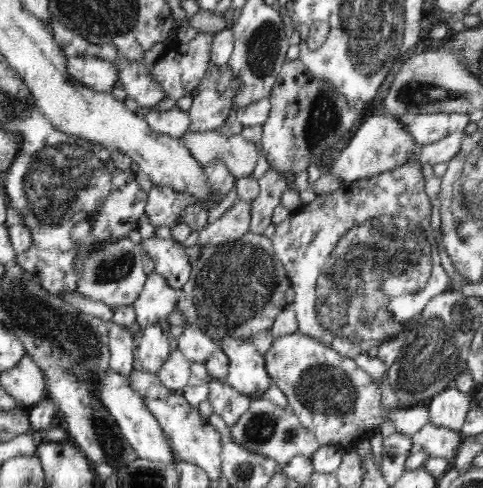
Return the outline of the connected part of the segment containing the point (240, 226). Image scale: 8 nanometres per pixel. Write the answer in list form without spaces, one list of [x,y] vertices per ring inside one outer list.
[[[236,200],[221,219],[207,224],[200,232],[198,244],[201,246],[217,247],[241,239],[250,232],[252,201]]]

